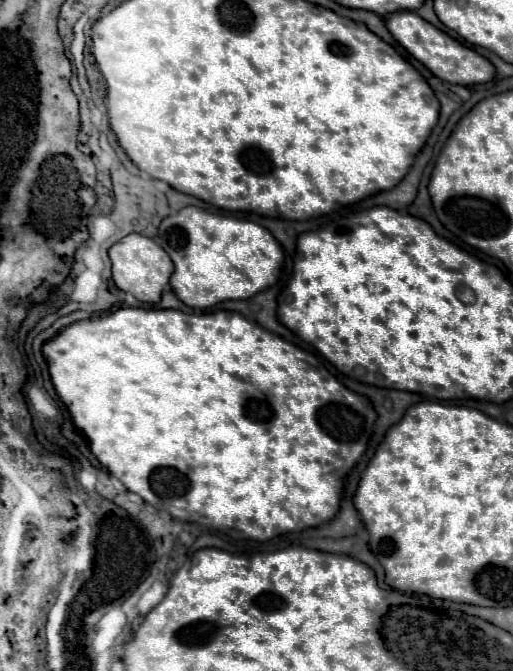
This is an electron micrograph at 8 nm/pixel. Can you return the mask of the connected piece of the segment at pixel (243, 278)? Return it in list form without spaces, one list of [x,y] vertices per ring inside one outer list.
[[[185,207],[159,225],[159,245],[175,263],[171,287],[193,309],[209,309],[227,299],[249,299],[277,283],[283,251],[263,225],[231,215],[213,215],[199,207]]]

